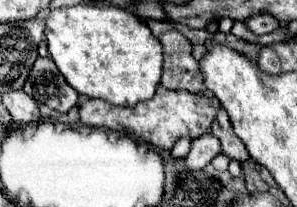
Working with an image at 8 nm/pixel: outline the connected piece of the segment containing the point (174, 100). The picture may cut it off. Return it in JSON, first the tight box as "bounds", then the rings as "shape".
{"bounds":[79,86,221,150],"shape":[[[157,86],[153,98],[143,100],[131,108],[113,106],[107,104],[105,100],[83,100],[79,102],[79,114],[81,114],[81,122],[87,126],[107,128],[107,130],[123,128],[123,134],[133,136],[135,140],[143,140],[151,144],[155,150],[171,150],[181,136],[199,138],[207,134],[219,106],[221,104],[215,96],[207,98],[185,90],[167,90],[165,86]]]}

